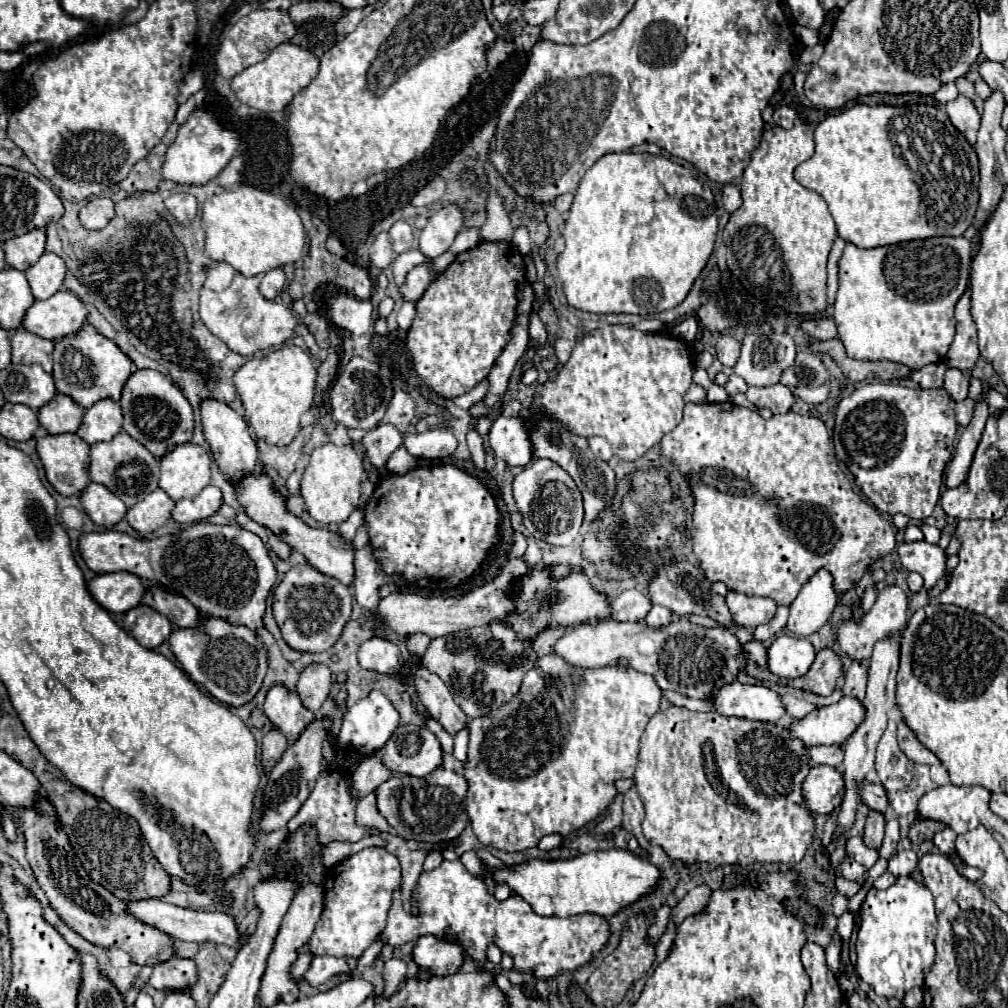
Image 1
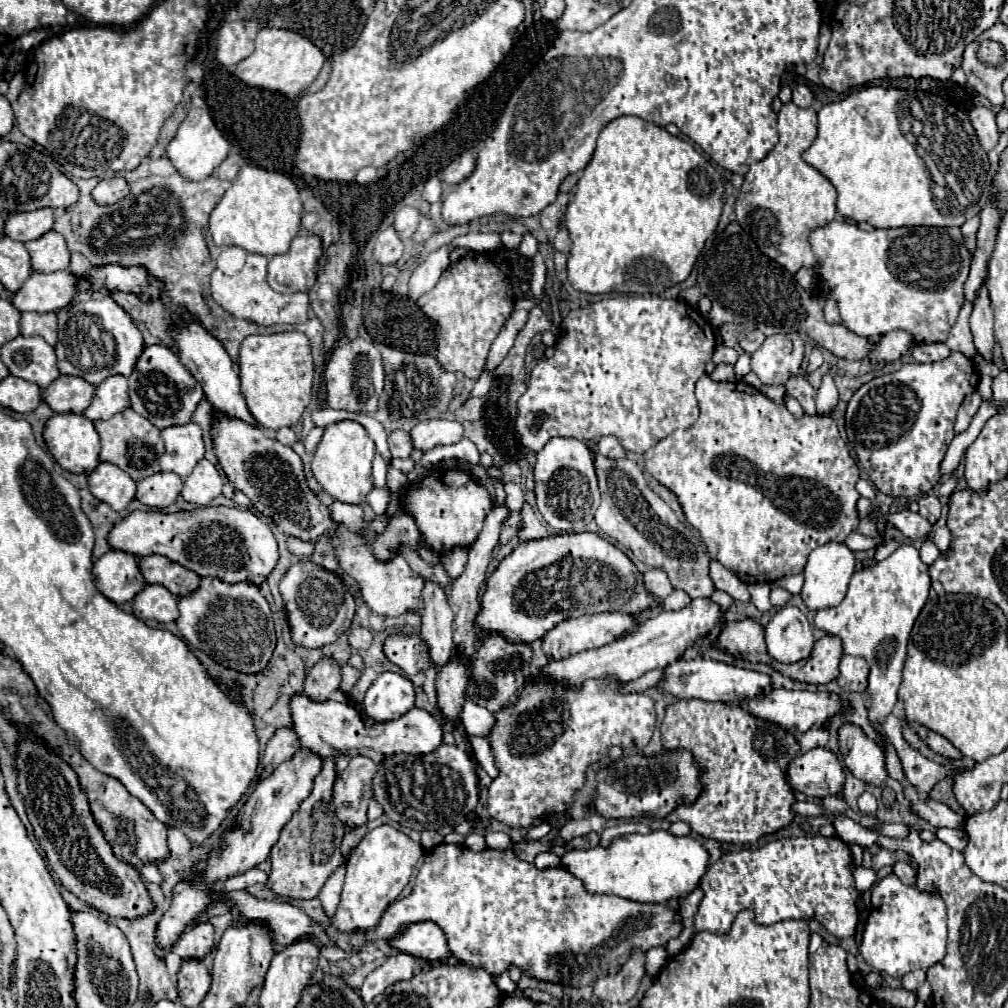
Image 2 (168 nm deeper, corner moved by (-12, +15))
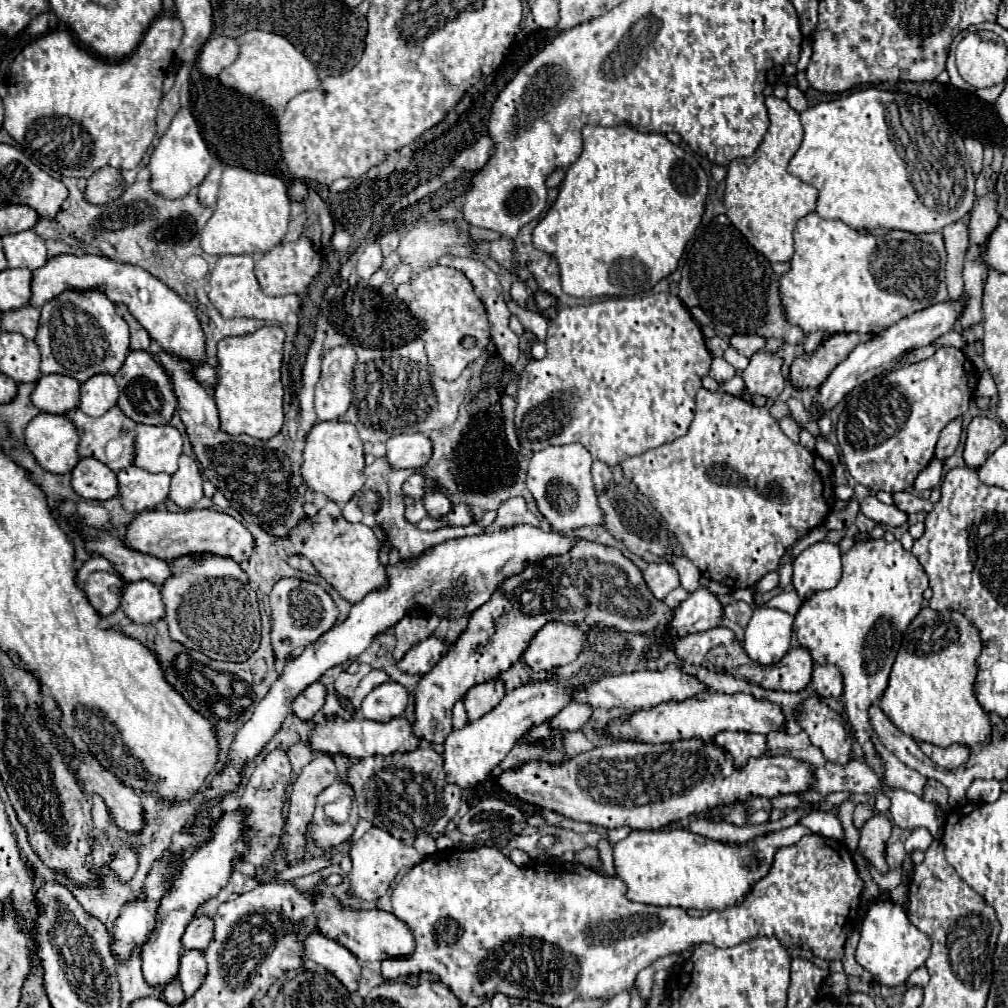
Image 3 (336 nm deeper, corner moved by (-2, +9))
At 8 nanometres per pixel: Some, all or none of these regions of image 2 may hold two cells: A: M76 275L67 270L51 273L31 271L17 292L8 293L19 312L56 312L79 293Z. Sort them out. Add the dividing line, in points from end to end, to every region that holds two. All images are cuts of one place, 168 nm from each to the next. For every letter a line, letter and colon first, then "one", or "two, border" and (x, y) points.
A: one

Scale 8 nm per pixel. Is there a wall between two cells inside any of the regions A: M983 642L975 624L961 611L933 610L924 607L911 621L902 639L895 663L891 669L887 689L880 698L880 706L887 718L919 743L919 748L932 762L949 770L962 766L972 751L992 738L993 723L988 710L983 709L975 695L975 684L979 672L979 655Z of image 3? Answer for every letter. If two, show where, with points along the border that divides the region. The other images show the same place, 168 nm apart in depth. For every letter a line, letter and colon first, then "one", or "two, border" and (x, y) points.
A: two, border (918, 742), (926, 741), (942, 747), (959, 743), (968, 746), (972, 750)

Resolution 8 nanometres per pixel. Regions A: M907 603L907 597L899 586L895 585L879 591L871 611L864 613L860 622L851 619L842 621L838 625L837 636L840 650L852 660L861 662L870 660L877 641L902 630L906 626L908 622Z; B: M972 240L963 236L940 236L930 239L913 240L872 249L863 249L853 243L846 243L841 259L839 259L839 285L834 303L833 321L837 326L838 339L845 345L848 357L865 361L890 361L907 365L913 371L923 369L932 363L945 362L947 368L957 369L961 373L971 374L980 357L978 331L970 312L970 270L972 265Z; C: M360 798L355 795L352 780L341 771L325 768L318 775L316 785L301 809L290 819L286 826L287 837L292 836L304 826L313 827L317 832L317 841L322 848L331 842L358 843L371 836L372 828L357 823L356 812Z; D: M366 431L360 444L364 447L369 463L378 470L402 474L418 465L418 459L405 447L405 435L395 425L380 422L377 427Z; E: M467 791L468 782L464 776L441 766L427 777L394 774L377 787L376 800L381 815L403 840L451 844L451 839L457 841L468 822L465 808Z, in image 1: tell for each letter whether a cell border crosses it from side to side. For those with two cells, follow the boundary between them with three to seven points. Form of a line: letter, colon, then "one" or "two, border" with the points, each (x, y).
A: one
B: two, border (968, 288), (954, 306), (955, 334), (943, 357), (944, 361)
C: one
D: two, border (404, 444), (388, 458), (385, 470)
E: one

